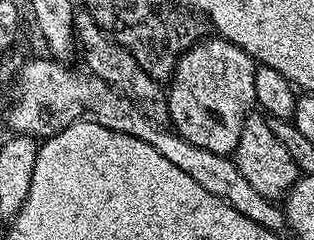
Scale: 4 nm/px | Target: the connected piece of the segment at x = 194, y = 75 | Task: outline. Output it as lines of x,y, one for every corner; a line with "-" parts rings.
218,36
210,37
204,37
190,46
175,65
175,71
169,79
169,89
166,91
167,117
175,133
182,134
185,140
189,140
189,144
197,144
197,148
209,148
209,152
231,156
237,148
237,140
241,140
241,128
247,115
252,113
256,105
253,76
257,63
237,44

